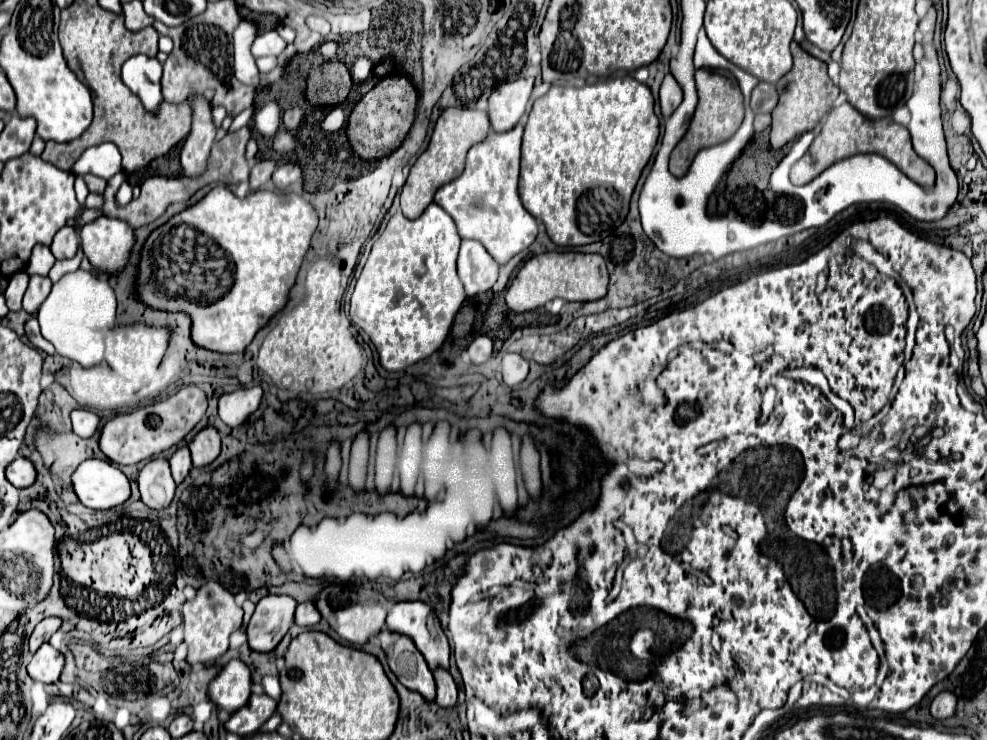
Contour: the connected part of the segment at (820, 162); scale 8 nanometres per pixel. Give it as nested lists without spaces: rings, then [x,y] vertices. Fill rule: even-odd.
[[[847,100],[834,107],[834,110],[828,114],[826,122],[822,124],[820,134],[814,138],[812,146],[808,148],[808,152],[792,166],[792,170],[790,170],[792,184],[802,186],[802,184],[810,182],[812,178],[816,178],[820,172],[824,172],[834,162],[842,160],[842,158],[848,158],[852,154],[874,152],[874,154],[884,156],[892,164],[896,164],[896,168],[900,168],[916,184],[920,184],[924,188],[932,188],[934,186],[934,170],[932,170],[932,166],[926,160],[922,160],[914,152],[914,148],[910,144],[910,132],[904,126],[896,124],[892,118],[870,120],[870,118],[862,116],[854,106],[850,106],[850,103],[848,103]]]

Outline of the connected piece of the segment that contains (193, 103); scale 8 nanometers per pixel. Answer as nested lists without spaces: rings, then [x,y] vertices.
[[[190,94],[188,102],[192,108],[192,130],[182,146],[180,164],[186,176],[198,176],[206,168],[216,126],[212,120],[212,104],[204,98],[204,94]]]

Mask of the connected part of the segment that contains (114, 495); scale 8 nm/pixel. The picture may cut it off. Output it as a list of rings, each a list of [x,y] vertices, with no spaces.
[[[84,460],[72,476],[80,502],[94,510],[122,506],[130,498],[130,480],[108,460]]]

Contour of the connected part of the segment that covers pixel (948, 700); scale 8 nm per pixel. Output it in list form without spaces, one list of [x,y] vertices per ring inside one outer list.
[[[940,692],[940,694],[932,700],[930,714],[932,714],[936,720],[946,720],[946,718],[954,716],[956,706],[958,706],[958,698],[956,698],[954,692]]]

